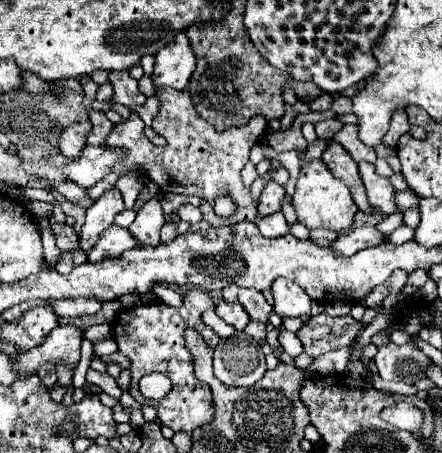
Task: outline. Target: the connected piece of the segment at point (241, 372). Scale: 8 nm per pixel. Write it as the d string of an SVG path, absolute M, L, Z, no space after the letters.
M243 332L219 340L213 368L215 376L229 388L253 386L267 370L261 346Z

